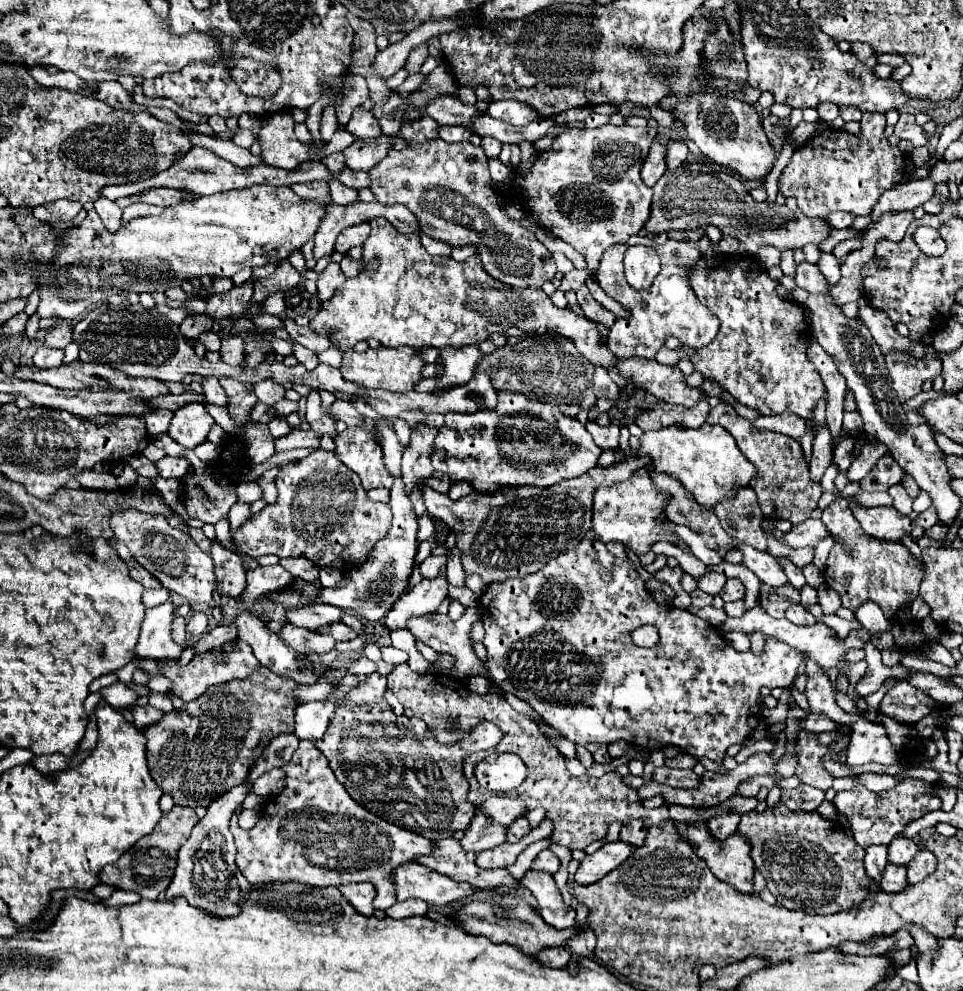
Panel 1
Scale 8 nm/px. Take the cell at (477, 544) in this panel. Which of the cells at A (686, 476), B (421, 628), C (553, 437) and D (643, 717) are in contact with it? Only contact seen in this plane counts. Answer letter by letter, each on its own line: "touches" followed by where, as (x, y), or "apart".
A: touches (648, 458)
B: apart
C: touches (536, 485)
D: touches (544, 563)

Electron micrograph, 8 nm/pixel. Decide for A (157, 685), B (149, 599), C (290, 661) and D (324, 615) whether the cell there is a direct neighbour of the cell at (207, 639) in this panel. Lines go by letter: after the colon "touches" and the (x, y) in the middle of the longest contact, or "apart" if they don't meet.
A: apart
B: apart
C: touches (235, 629)
D: apart

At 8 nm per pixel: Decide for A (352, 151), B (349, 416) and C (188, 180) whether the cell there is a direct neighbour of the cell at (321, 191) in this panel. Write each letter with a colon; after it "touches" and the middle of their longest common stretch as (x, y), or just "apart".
A: apart
B: apart
C: touches (308, 181)

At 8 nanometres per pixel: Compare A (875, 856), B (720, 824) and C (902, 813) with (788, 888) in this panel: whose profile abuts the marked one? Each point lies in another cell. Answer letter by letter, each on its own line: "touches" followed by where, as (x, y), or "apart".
A: touches (863, 865)
B: touches (739, 822)
C: touches (857, 843)

